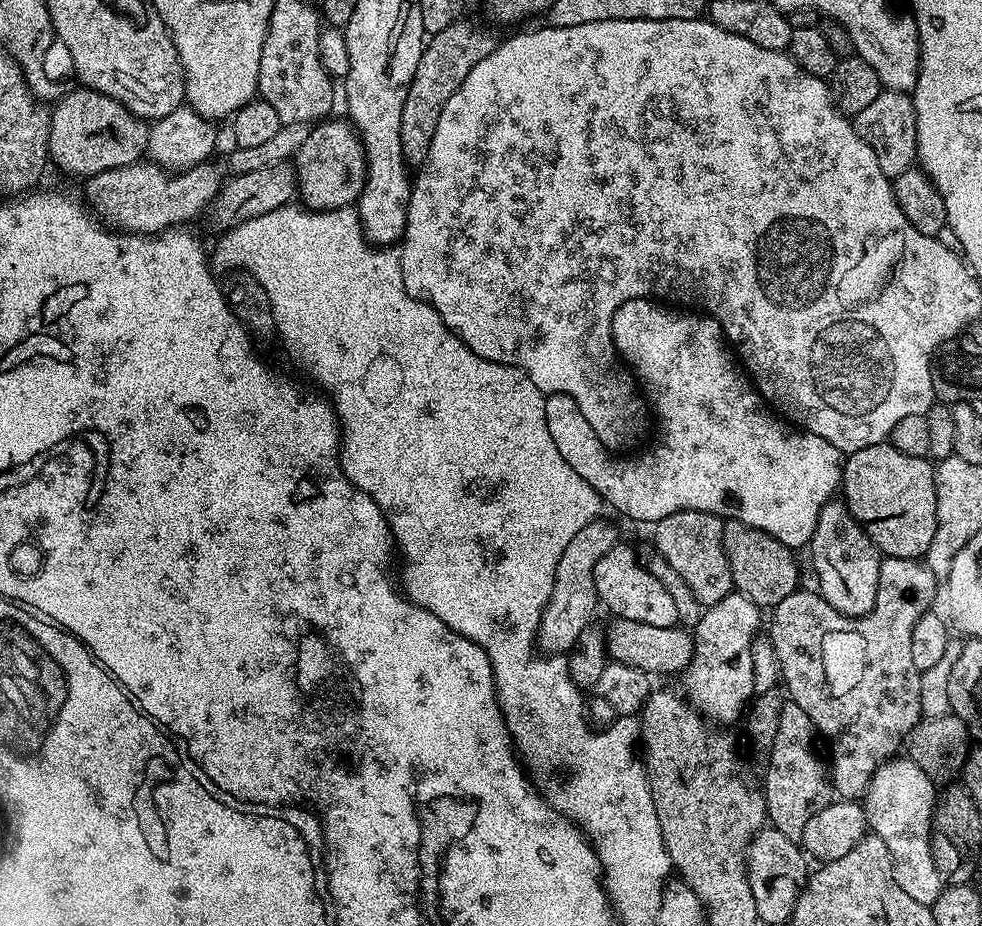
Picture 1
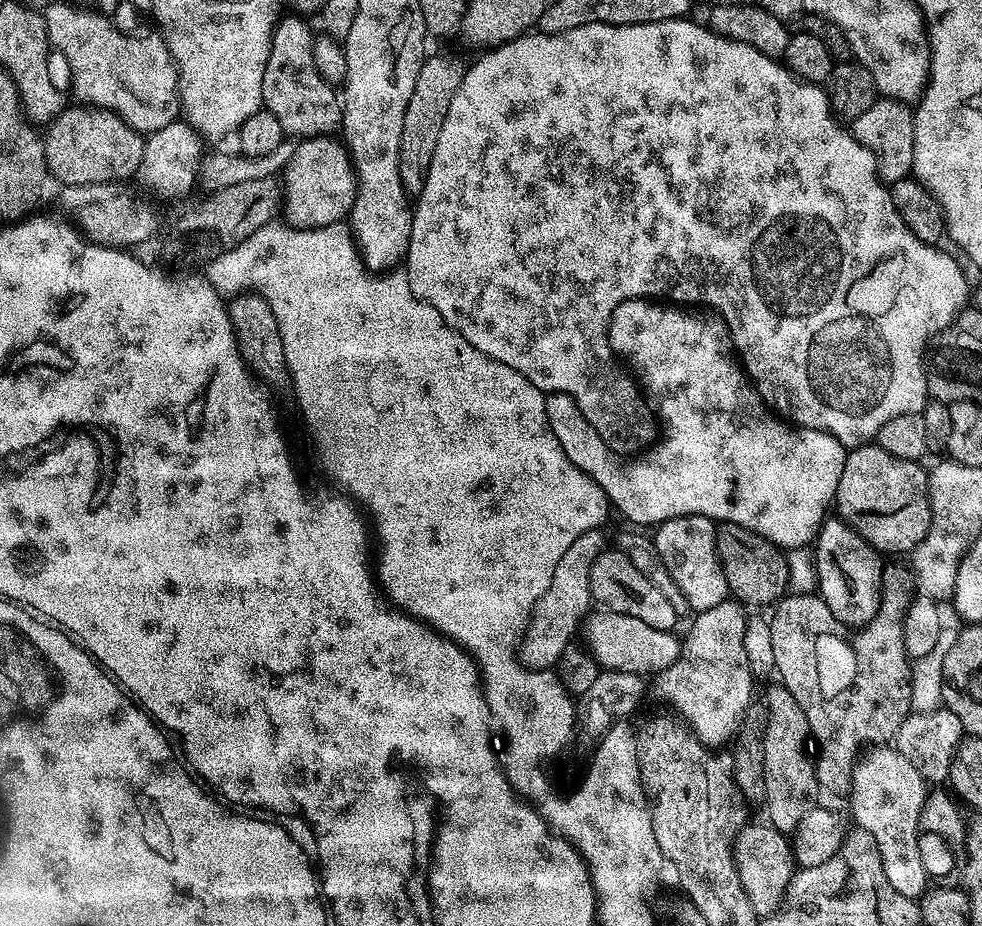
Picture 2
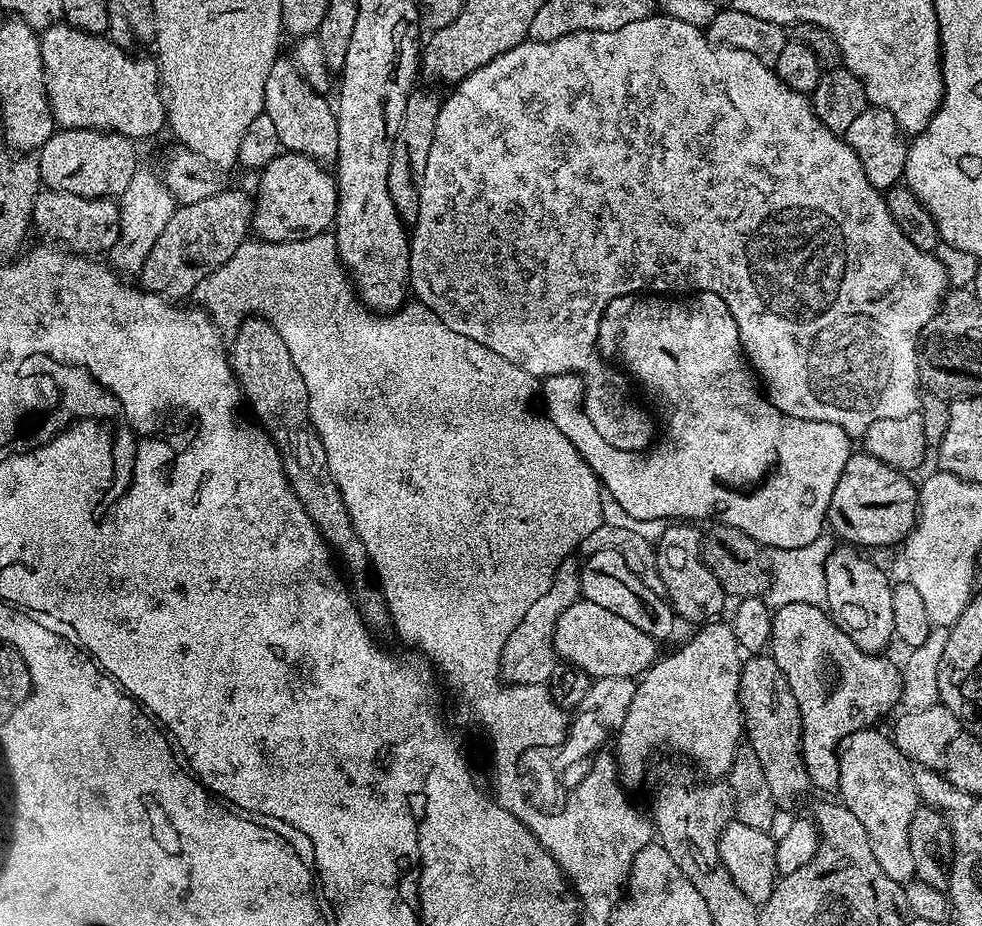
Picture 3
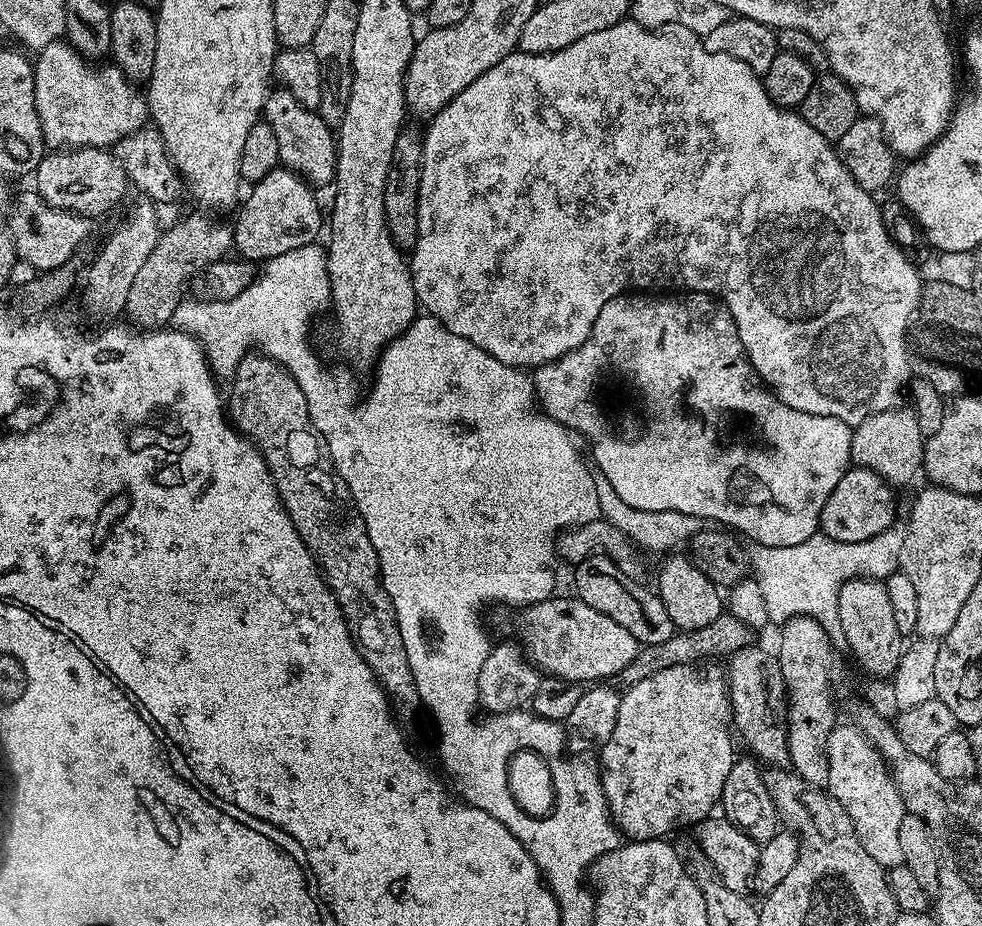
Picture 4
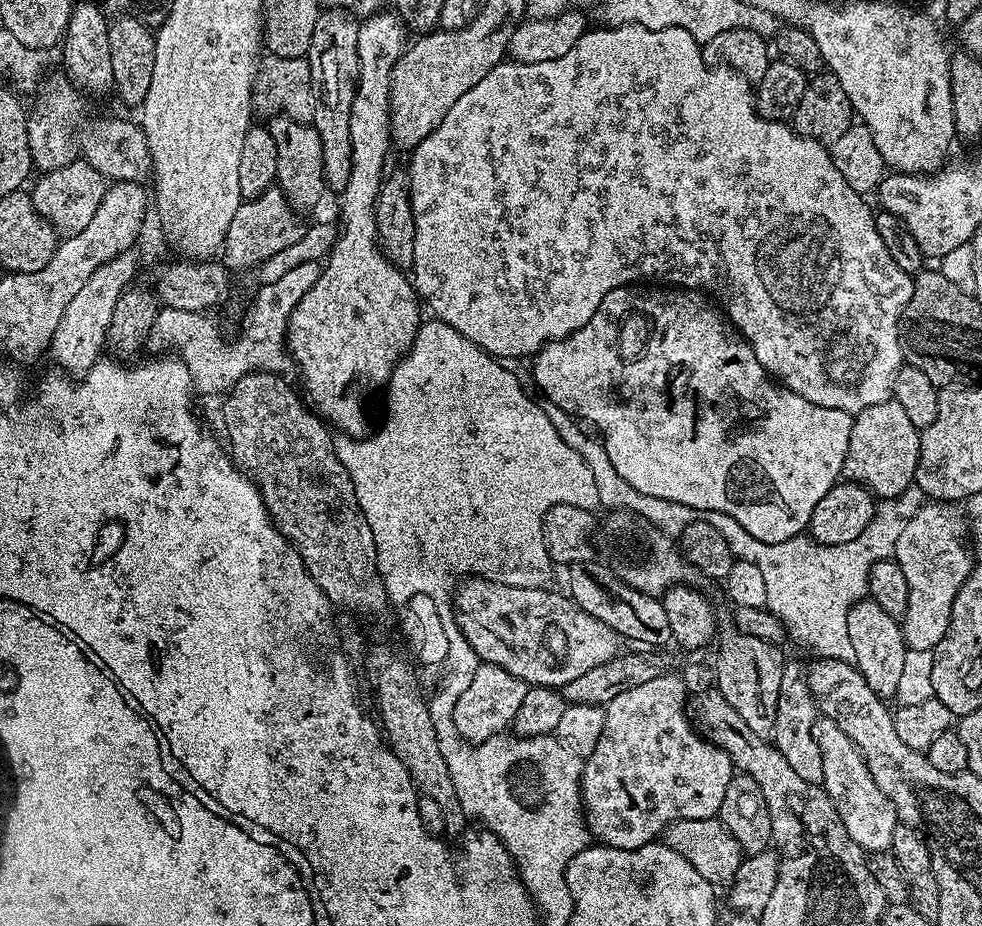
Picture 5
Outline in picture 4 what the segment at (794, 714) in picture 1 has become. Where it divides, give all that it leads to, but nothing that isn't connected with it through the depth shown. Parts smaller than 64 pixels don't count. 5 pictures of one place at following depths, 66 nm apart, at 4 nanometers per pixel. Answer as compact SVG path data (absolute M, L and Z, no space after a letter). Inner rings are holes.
M751 646L749 648L742 648L742 649L738 650L736 653L732 654L730 656L730 659L727 661L727 663L729 662L729 664L726 664L726 679L728 681L728 701L732 704L732 718L733 718L733 721L734 721L735 731L738 733L738 736L739 736L738 731L740 731L740 736L741 736L742 739L744 739L745 746L748 747L749 750L750 750L748 752L752 753L755 756L755 759L757 761L763 762L765 765L768 765L768 766L784 766L784 765L788 764L788 721L786 719L786 693L785 693L785 690L784 690L784 679L782 678L782 670L780 669L779 659L777 659L777 657L775 655L773 655L773 653L772 653L772 656L771 656L771 654L768 653L766 649L758 648L758 647L759 646Z

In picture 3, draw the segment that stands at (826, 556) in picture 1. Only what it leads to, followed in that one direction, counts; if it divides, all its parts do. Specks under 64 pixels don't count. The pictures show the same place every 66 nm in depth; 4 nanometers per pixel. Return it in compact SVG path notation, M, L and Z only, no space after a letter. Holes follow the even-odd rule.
M836 546L833 547L831 554L829 554L828 561L825 563L826 576L826 611L832 620L842 630L842 634L846 634L850 638L850 642L854 642L854 646L858 646L864 652L873 654L880 654L885 651L884 647L888 643L893 643L896 631L894 630L894 598L892 597L892 589L894 587L893 581L888 581L888 576L875 564L872 560L867 560L865 553L855 546Z

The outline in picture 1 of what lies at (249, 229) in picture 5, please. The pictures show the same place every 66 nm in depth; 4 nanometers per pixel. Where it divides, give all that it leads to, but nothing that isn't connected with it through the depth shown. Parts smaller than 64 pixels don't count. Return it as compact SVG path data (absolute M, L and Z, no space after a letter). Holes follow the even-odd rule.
M328 118L315 126L309 127L306 142L296 151L294 167L296 169L296 183L303 207L314 212L329 212L335 208L347 208L355 205L360 199L364 183L368 177L368 163L364 157L364 143L360 135L347 119Z

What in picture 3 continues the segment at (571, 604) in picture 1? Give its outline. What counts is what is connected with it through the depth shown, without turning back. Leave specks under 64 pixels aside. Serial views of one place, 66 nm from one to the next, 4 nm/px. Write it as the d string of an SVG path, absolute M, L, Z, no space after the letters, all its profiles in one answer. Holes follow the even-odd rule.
M569 558L560 563L550 582L550 590L546 590L546 594L542 594L542 598L538 598L538 602L530 605L530 610L526 610L526 614L522 614L522 622L518 622L518 626L514 626L514 630L510 633L510 638L506 638L506 646L502 646L500 655L500 675L507 683L547 685L550 674L554 674L558 663L556 649L552 647L554 626L558 622L562 610L566 610L566 606L570 606L575 600L581 599L580 564L574 561L575 559Z

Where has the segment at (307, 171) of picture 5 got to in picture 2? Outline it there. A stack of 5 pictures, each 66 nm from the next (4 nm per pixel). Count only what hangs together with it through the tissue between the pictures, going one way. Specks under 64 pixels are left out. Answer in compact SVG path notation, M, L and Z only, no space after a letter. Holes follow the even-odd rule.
M296 14L285 15L272 31L272 49L262 78L263 107L272 112L274 118L278 118L285 137L332 136L339 133L342 128L342 100L337 89L333 85L327 84L316 69L316 59L312 53L314 32L308 29L308 24L304 20L307 19Z

